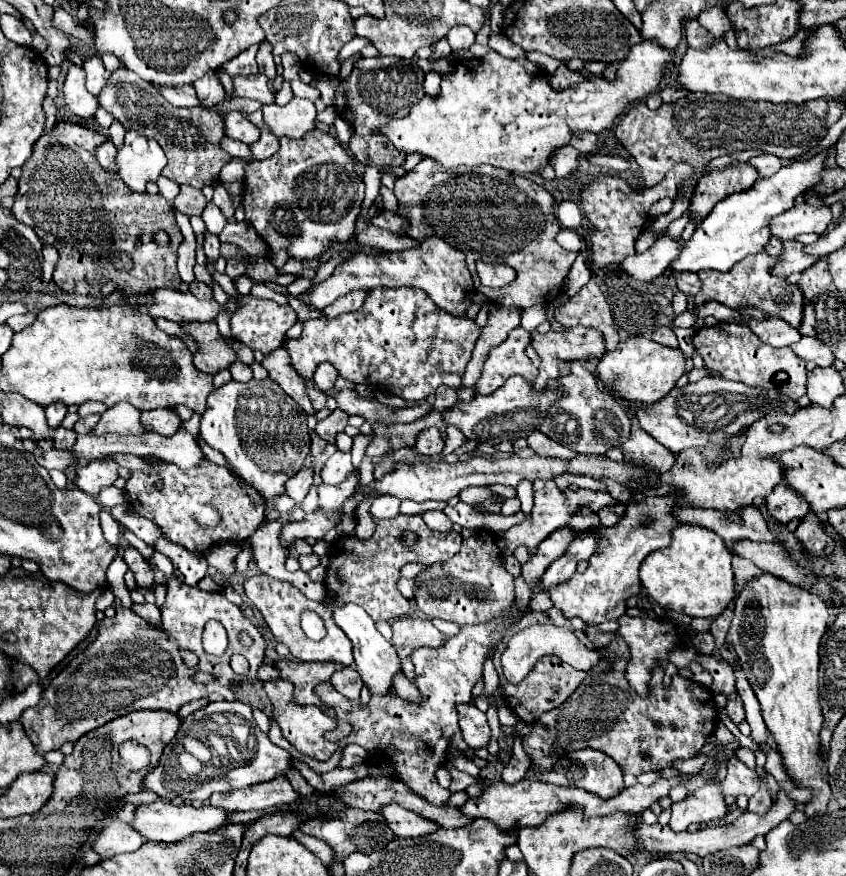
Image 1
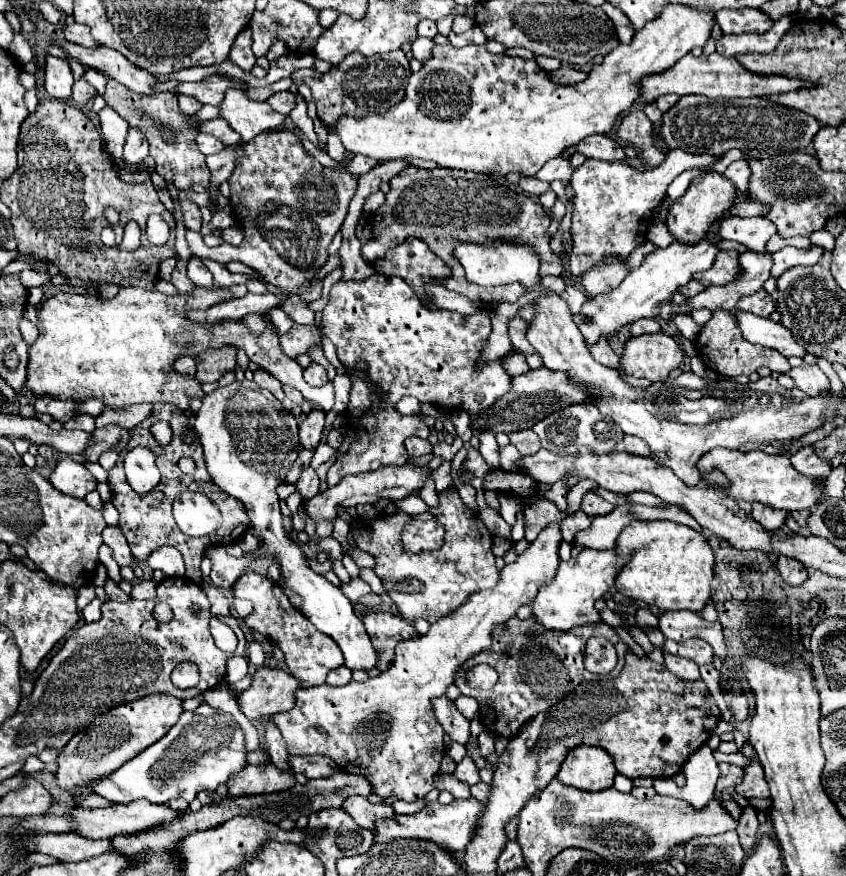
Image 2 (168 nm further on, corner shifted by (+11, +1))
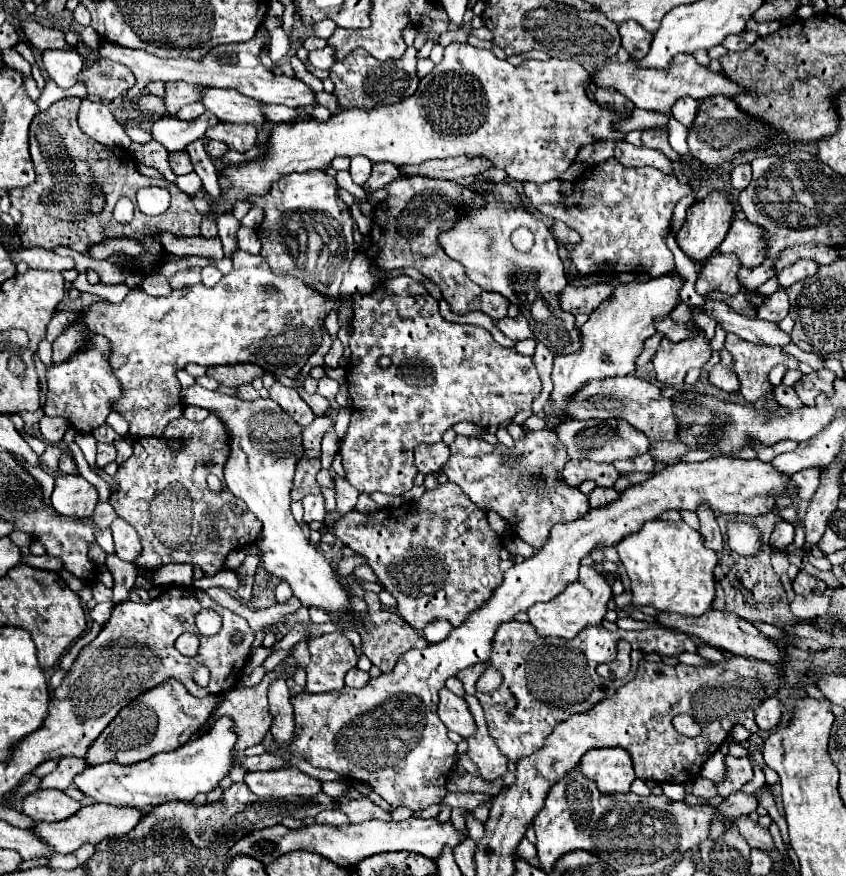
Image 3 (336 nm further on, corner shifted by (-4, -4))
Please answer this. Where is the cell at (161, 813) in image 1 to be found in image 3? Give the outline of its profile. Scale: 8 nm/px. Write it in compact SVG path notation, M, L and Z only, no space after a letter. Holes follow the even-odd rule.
M94 803L94 805L82 807L76 815L72 815L68 819L62 819L56 823L36 823L32 833L36 833L40 839L44 839L58 853L74 853L78 847L82 847L86 843L98 845L106 837L130 833L144 815L146 815L146 811L136 811L132 807L112 807L106 803Z

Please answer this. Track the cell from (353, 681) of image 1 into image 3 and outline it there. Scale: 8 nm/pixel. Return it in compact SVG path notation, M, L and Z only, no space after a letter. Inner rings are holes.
M356 667L346 673L346 685L348 687L364 687L368 683L368 679L370 679L370 675L360 671L360 669L356 669Z

